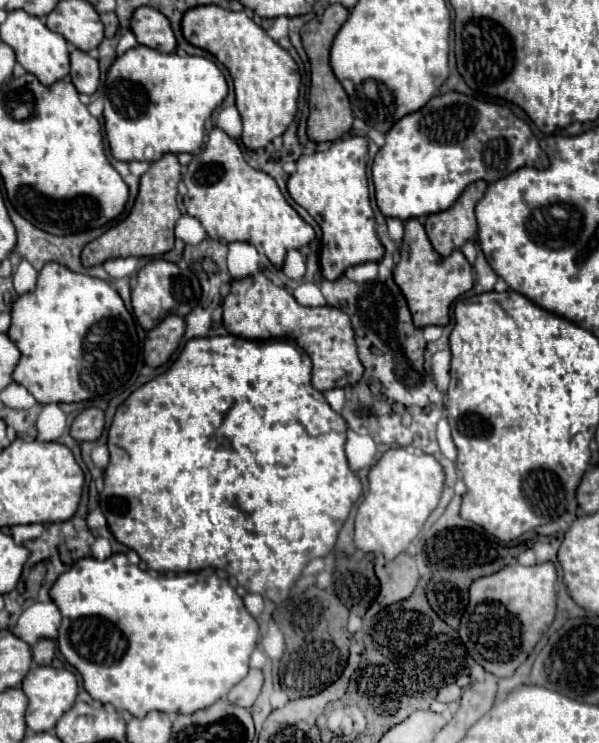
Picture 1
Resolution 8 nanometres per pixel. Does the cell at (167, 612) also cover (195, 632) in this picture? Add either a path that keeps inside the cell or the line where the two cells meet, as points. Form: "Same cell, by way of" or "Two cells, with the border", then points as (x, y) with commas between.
Same cell, by way of (181, 617)

